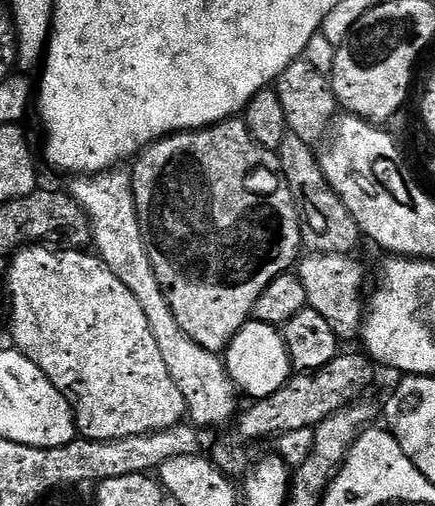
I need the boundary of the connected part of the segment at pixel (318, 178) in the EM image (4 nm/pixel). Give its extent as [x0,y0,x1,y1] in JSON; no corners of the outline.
[277,133,361,255]

